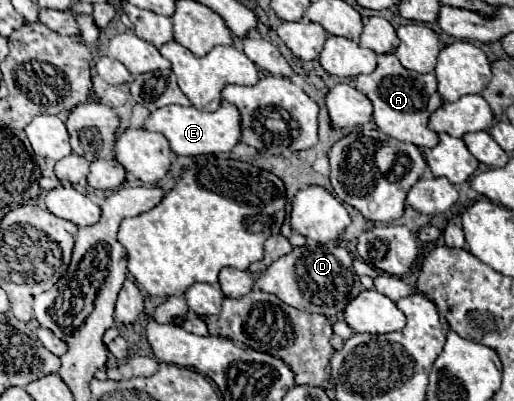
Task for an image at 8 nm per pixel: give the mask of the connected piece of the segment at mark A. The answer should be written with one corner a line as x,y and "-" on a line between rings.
382,54
378,56
376,70
366,76
356,76
354,86
372,102
374,106
372,118
386,136
414,144
420,150
434,148
438,144
438,134
428,130
426,126
428,116
442,106
442,98
436,90
434,74
408,72
406,68
402,68
402,64
394,54

